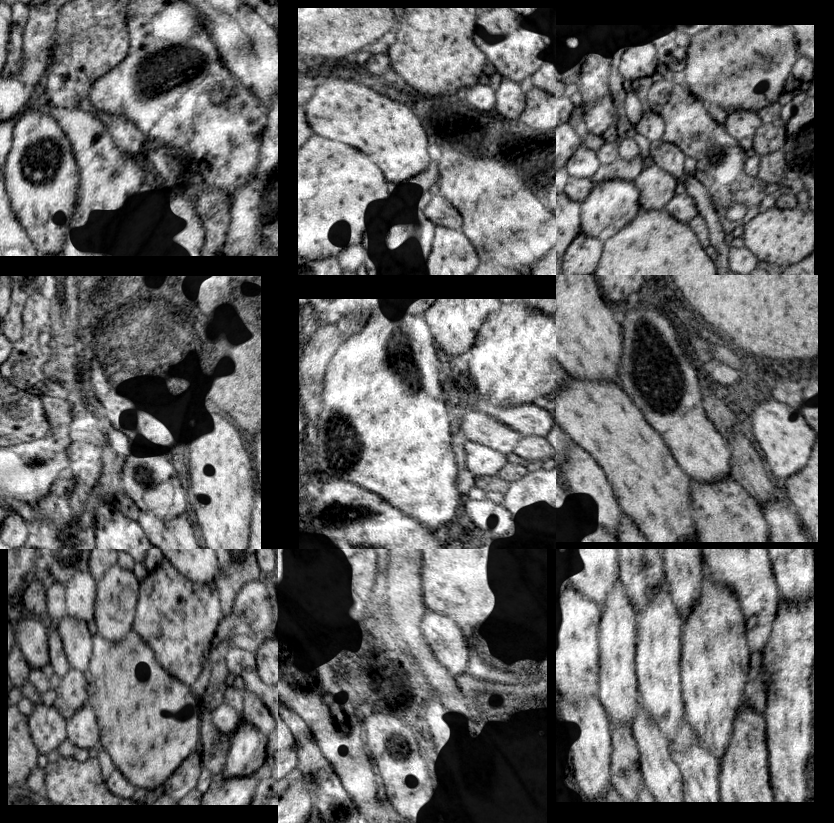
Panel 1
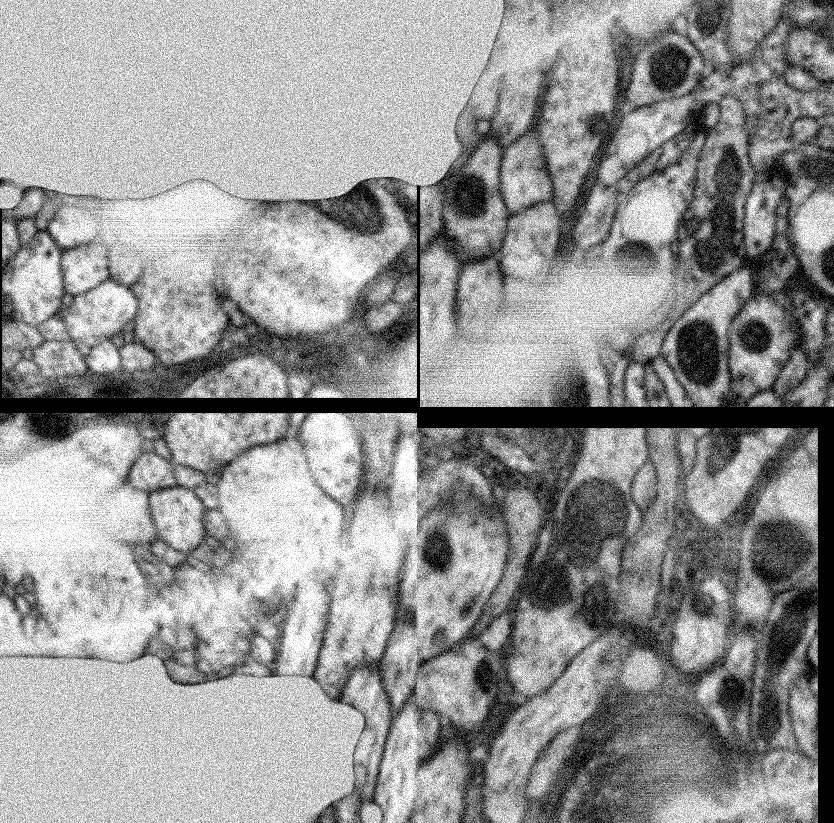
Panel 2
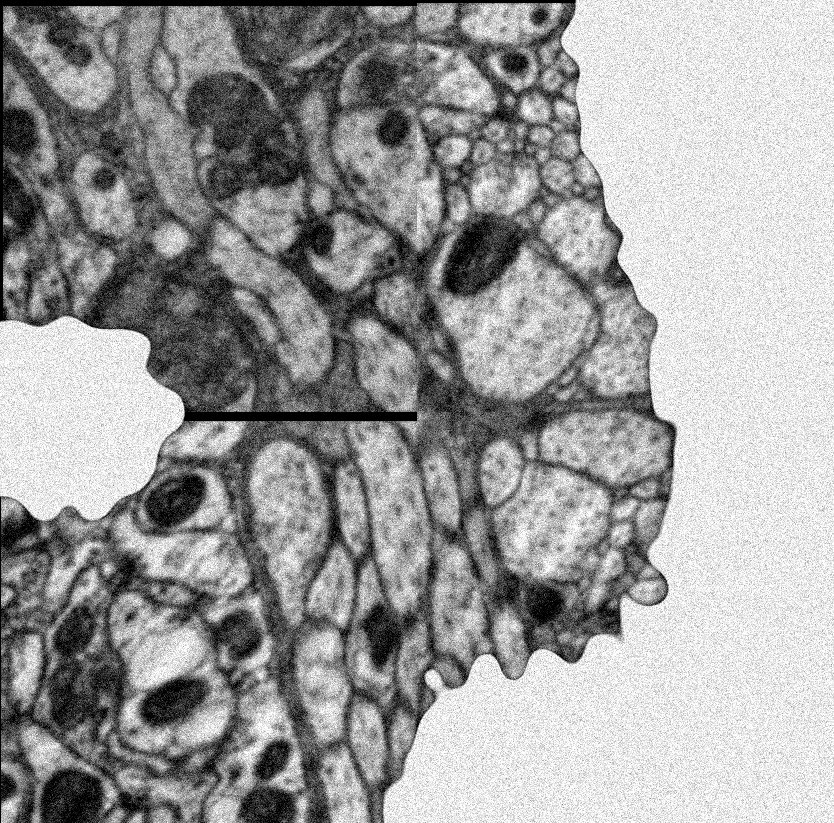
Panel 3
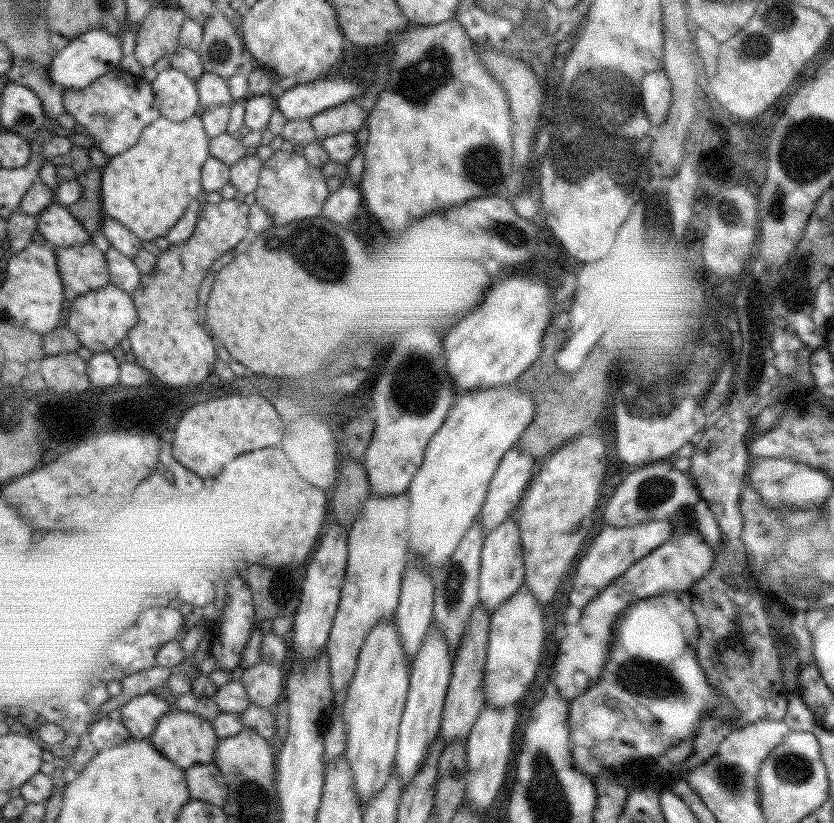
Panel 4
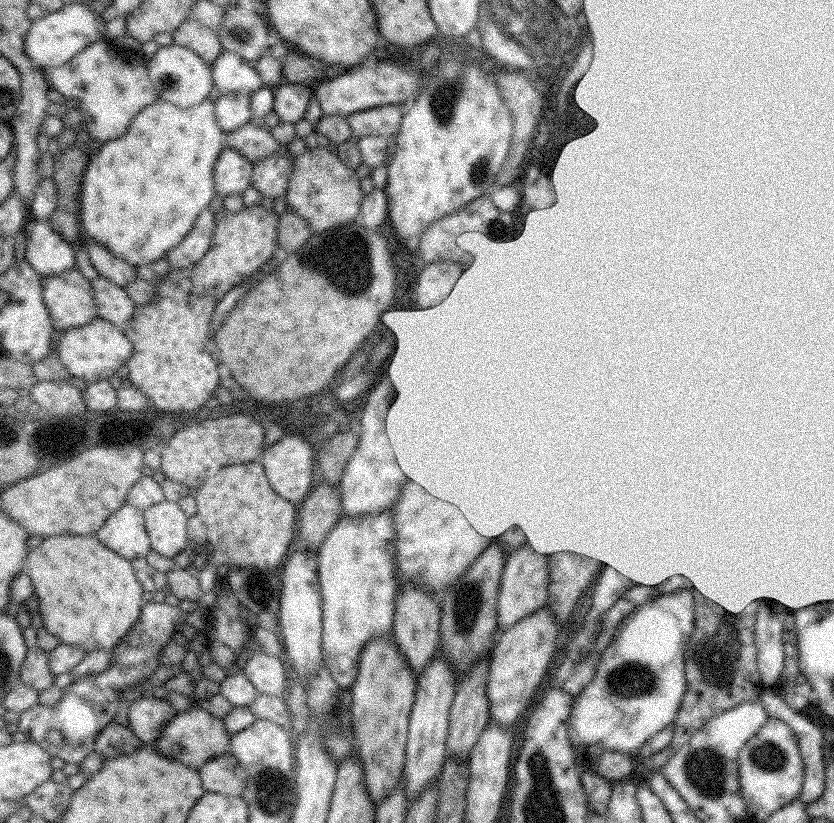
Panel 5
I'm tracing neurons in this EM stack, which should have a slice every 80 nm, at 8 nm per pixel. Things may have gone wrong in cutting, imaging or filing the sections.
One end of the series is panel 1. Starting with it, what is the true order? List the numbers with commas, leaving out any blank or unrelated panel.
1, 4, 5, 2, 3

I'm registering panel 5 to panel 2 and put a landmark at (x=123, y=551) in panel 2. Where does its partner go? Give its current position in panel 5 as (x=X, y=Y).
(x=122, y=568)

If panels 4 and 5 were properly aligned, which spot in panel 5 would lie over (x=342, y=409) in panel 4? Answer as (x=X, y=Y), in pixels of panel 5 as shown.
(x=331, y=423)

